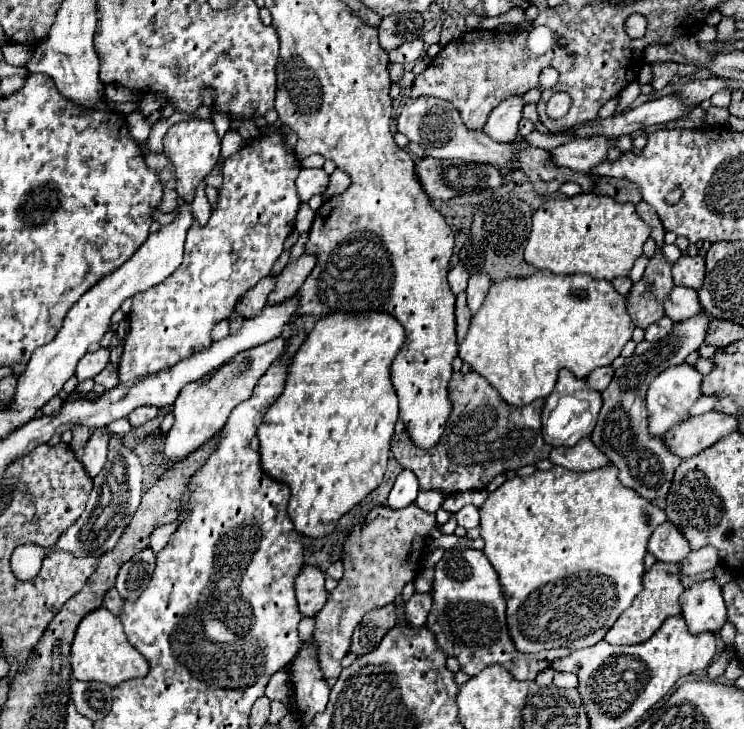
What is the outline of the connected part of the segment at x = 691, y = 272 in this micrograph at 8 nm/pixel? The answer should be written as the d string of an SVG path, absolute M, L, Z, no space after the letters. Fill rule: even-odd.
M682 256L672 268L674 284L698 290L704 280L704 258L702 256Z

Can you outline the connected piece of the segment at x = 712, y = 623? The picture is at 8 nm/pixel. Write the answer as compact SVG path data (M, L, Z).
M704 580L684 588L680 606L690 632L718 632L726 622L722 586L714 580Z

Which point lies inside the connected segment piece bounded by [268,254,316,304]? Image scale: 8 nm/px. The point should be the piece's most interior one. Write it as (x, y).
(293, 276)

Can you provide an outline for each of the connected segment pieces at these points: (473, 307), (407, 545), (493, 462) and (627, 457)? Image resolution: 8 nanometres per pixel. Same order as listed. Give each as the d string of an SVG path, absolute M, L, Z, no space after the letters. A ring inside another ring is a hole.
M478 272L478 274L472 274L470 280L468 280L468 308L472 314L478 312L478 308L482 306L486 294L488 294L488 288L490 288L490 278L488 274L484 272Z
M410 504L402 510L378 506L366 516L366 522L348 536L342 560L344 576L338 586L328 594L328 602L324 604L324 608L314 616L318 664L324 672L324 680L328 682L328 686L332 686L342 672L340 662L350 650L352 632L362 616L368 610L394 602L394 598L402 592L404 584L414 580L420 568L420 550L414 552L414 548L424 548L424 536L432 528L438 528L434 514L420 510L416 504Z
M454 372L448 396L452 400L452 414L444 426L440 442L434 448L418 448L410 440L408 432L392 436L390 448L394 458L402 468L416 474L420 490L438 490L444 496L486 490L494 476L536 464L538 460L546 460L550 456L552 446L544 442L540 422L544 400L536 400L522 408L508 406L498 392L474 372Z
M702 310L698 312L698 316L692 316L690 320L674 324L670 336L666 336L664 340L658 340L658 342L642 340L636 346L634 354L626 358L624 370L616 370L612 384L602 392L602 410L598 414L598 422L590 438L598 448L602 448L602 452L620 470L620 482L636 490L646 500L666 498L672 484L674 470L682 462L664 446L664 440L654 440L648 432L648 424L646 424L648 384L654 380L654 376L664 372L668 366L682 364L690 352L702 346L708 332L708 322L710 322L708 312Z

